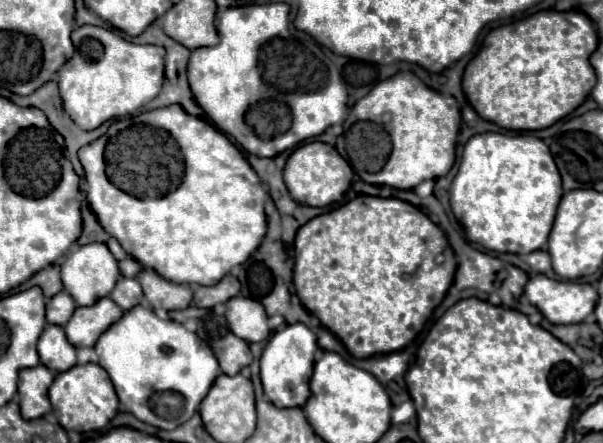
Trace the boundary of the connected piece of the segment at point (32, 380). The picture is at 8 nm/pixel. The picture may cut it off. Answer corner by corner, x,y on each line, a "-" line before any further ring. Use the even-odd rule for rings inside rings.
38,364
34,368
24,368
20,372
20,382
18,382
18,404
24,420
34,420
42,418
48,414
50,400
48,400
48,388
54,380
54,374

